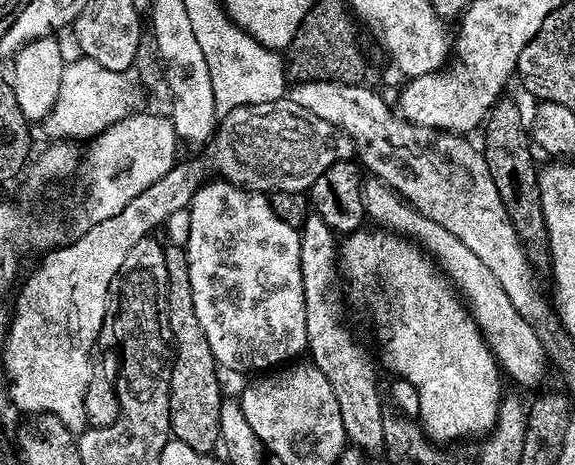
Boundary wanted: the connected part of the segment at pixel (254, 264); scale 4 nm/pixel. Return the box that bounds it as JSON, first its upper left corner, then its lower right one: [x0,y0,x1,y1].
[187,178,307,374]

